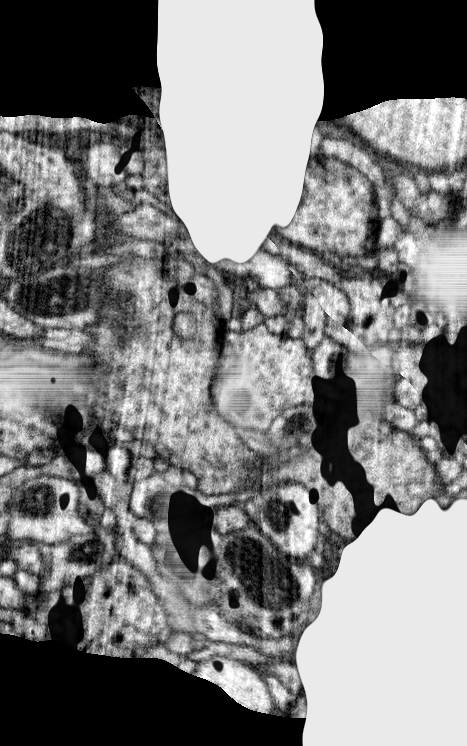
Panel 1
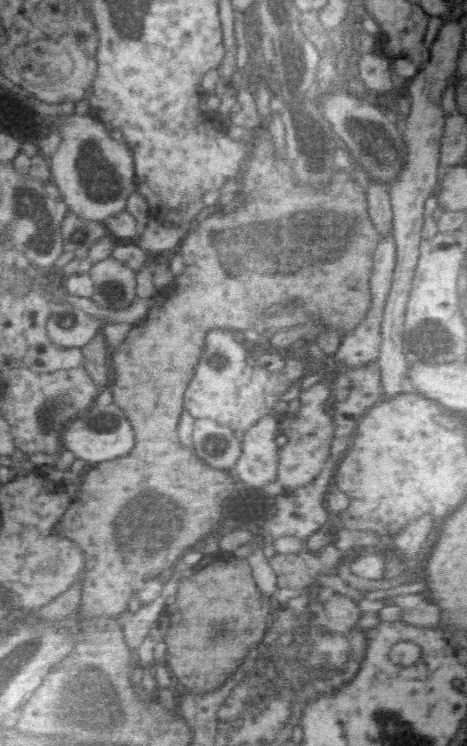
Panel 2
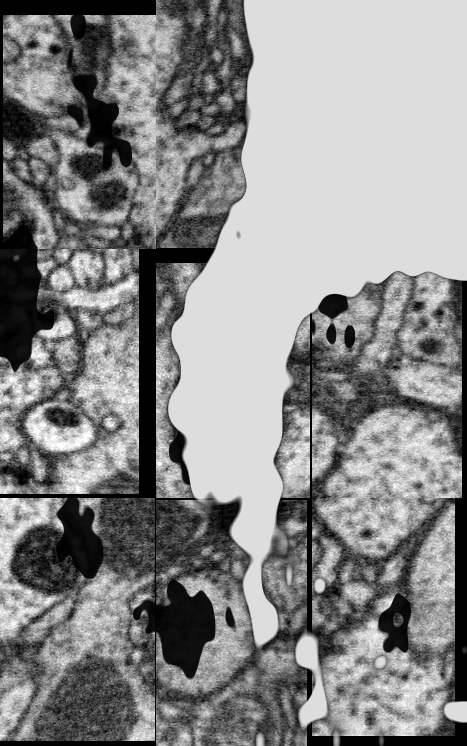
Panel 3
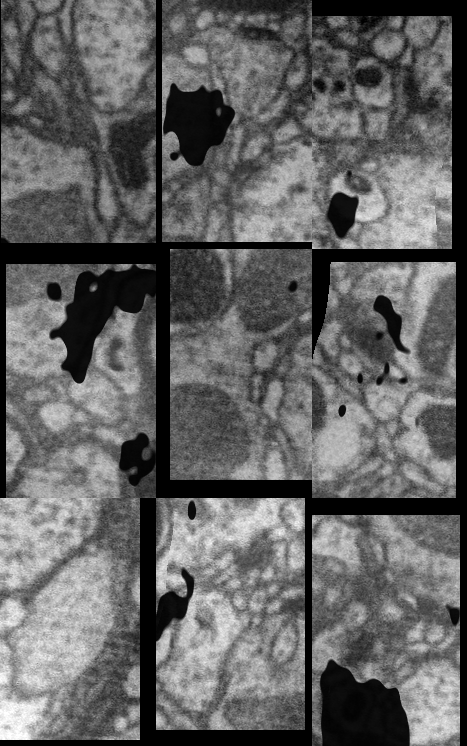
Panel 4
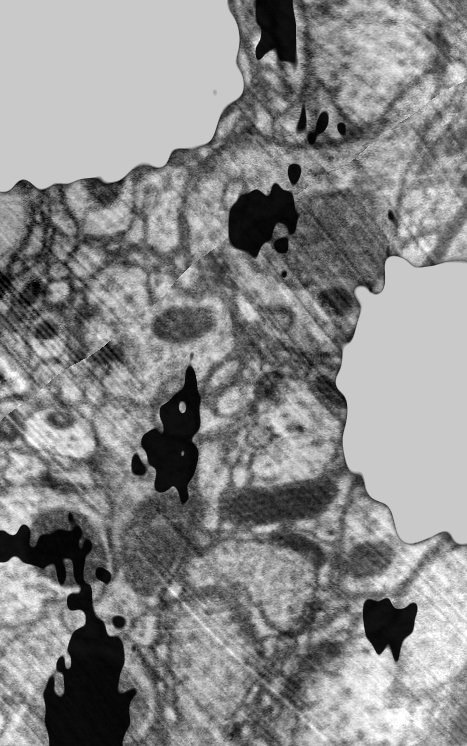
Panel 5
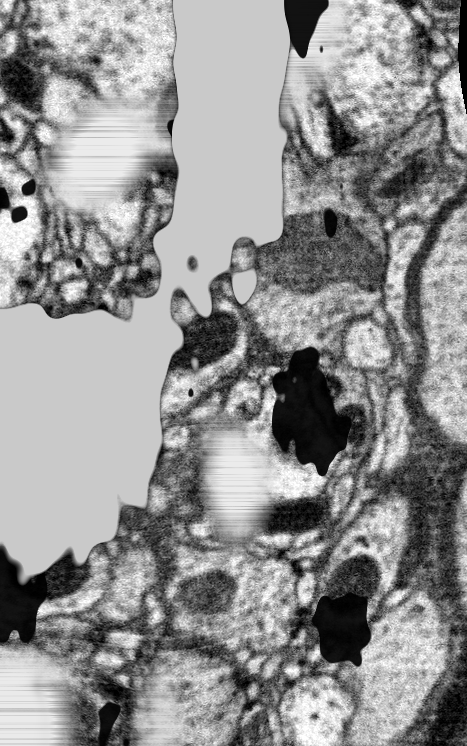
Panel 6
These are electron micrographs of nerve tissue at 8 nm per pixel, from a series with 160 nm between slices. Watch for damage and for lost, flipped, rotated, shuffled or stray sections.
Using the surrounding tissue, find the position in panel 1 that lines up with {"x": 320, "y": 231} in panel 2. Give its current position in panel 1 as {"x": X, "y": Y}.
{"x": 120, "y": 297}

